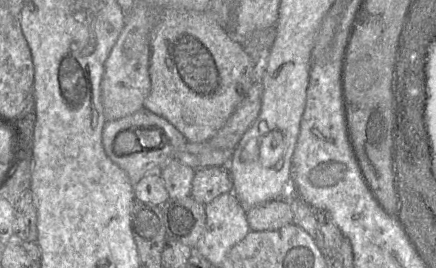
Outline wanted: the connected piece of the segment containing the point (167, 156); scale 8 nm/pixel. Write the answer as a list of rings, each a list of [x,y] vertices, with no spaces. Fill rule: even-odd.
[[[146,109],[117,120],[106,121],[102,131],[102,145],[107,156],[126,172],[133,187],[146,175],[160,174],[164,166],[173,160],[177,150],[187,143],[186,138],[169,121]],[[151,130],[158,130],[152,142],[148,146],[140,146],[139,132]],[[161,141],[164,146],[157,153],[147,153],[147,149],[157,148]]]

